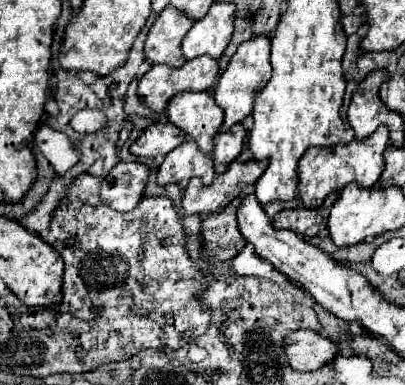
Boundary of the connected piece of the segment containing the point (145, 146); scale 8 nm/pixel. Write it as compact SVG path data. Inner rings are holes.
M154 122L148 126L142 136L130 146L130 152L138 158L152 158L162 160L170 150L180 146L186 140L186 134L178 130L172 122Z

